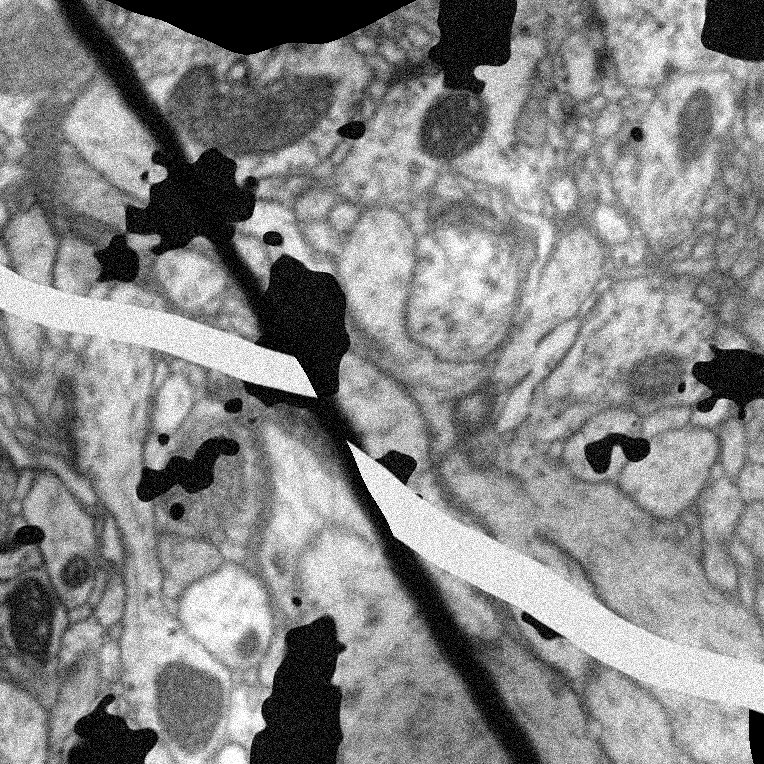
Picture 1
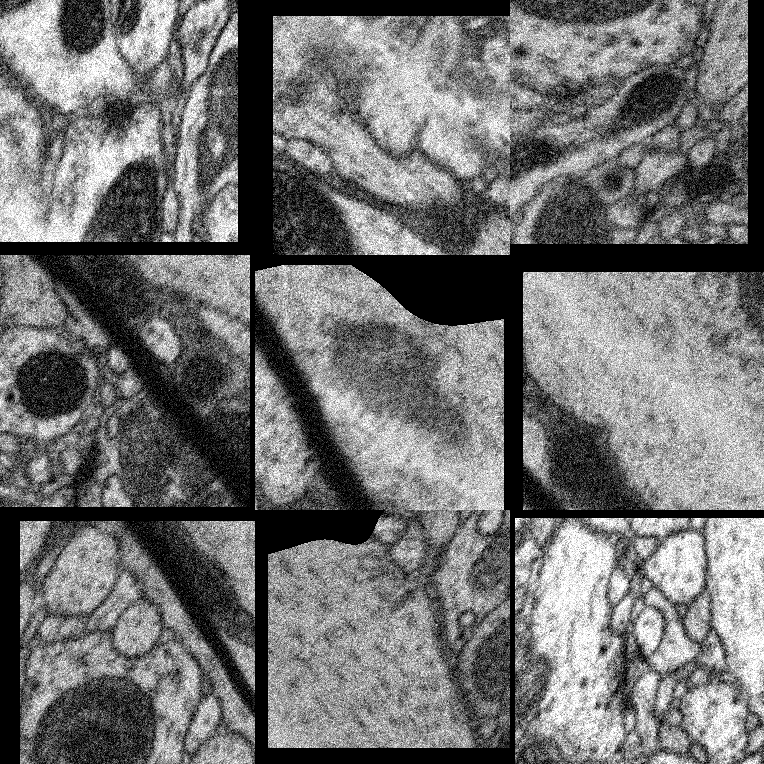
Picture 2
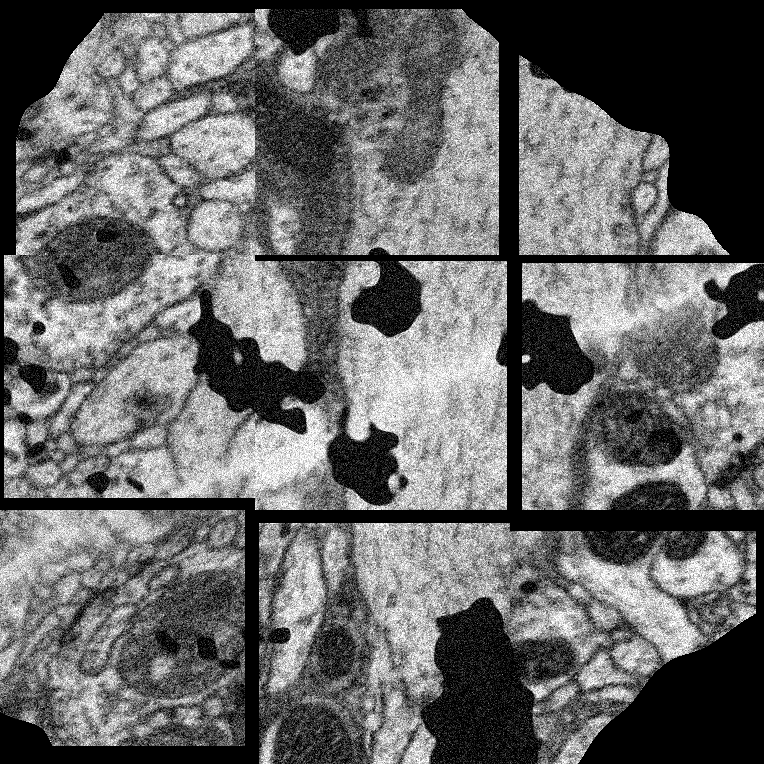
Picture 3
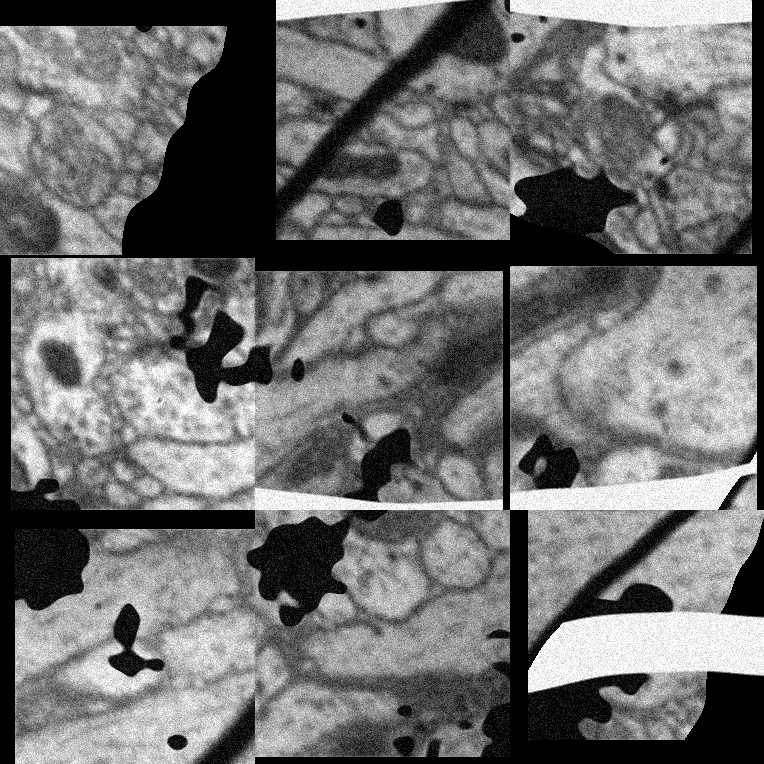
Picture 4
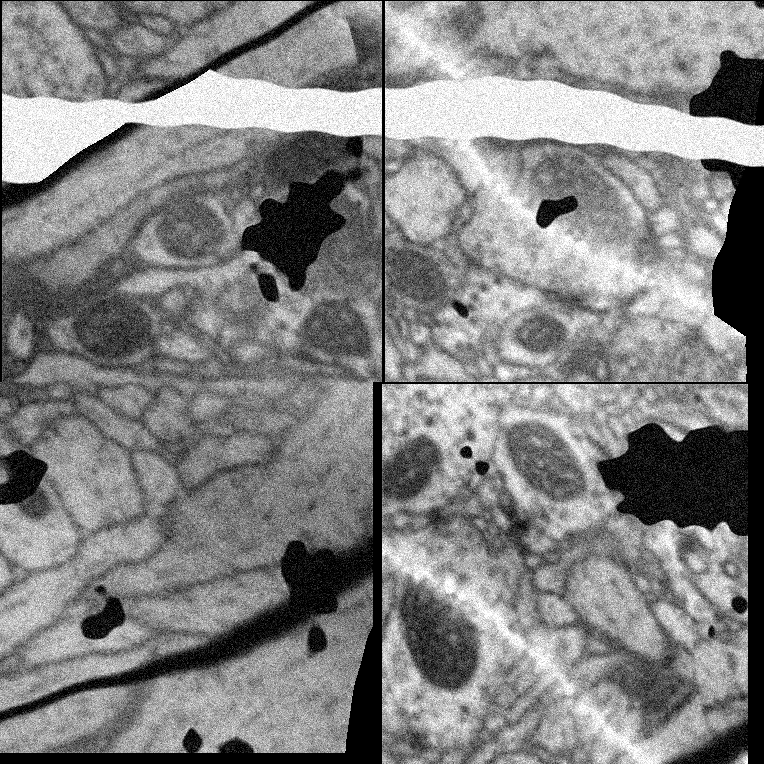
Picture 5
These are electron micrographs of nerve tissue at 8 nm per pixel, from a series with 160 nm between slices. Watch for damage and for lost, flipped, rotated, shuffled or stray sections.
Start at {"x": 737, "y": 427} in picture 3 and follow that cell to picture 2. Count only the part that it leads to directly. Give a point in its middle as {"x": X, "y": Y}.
{"x": 582, "y": 699}

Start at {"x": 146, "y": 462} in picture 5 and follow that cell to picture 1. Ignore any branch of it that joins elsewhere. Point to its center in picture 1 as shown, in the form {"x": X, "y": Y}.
{"x": 717, "y": 508}

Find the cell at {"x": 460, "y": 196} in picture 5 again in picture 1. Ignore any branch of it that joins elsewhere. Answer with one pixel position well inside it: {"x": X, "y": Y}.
{"x": 231, "y": 617}

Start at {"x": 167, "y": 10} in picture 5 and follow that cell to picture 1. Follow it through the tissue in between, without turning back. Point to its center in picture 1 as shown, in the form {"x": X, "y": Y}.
{"x": 376, "y": 263}

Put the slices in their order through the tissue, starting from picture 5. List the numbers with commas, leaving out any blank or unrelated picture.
5, 1, 4, 2, 3

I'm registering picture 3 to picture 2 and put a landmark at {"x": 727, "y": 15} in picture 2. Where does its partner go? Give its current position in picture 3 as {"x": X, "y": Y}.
{"x": 136, "y": 366}

